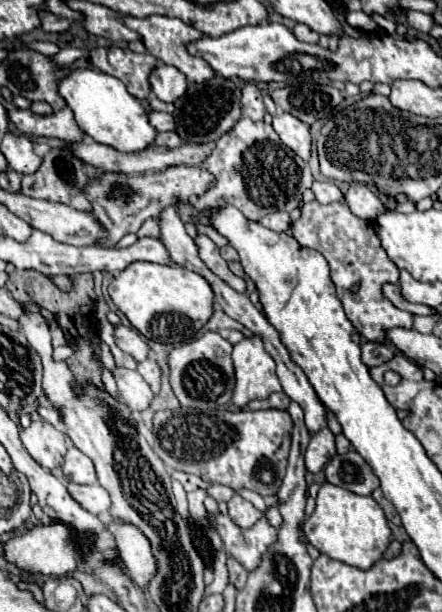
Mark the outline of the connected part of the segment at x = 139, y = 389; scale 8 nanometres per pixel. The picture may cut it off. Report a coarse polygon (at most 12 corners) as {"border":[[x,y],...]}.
{"border":[[116,367],[120,399],[132,411],[148,409],[152,389],[138,371]]}

